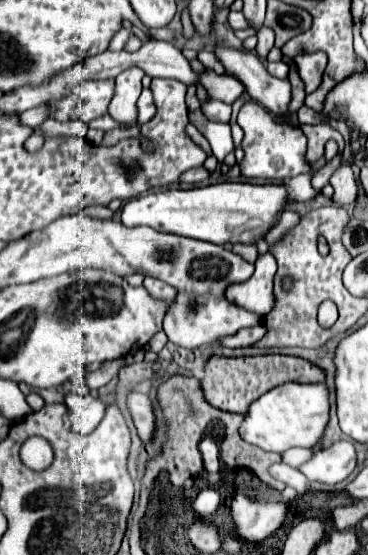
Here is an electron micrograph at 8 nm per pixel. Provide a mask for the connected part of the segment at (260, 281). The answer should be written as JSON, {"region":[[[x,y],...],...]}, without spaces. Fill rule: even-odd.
{"region":[[[271,252],[263,254],[255,262],[255,274],[247,282],[229,284],[225,298],[231,304],[237,304],[255,314],[267,314],[273,308],[273,276],[275,276],[275,258]]]}

